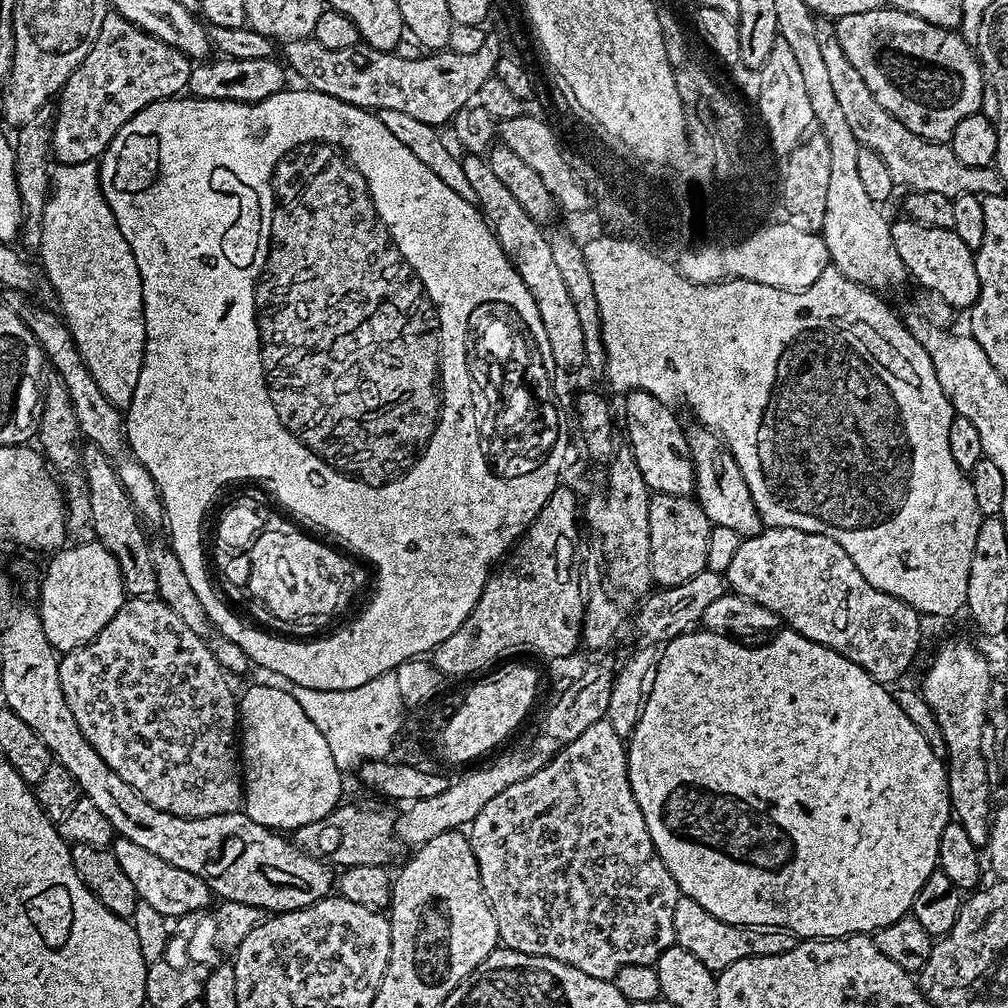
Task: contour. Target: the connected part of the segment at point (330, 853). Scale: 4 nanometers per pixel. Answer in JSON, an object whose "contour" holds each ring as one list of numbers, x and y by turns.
{"contour":[[344,802,336,807,333,812,326,814,326,818,318,818,306,826,295,829,294,842,306,854,315,856,325,862,331,862,333,865,340,864,341,869,366,866,367,864,388,866,391,865,392,855,396,852,396,844,398,845,397,817,397,813,392,813,388,808,363,808,360,804,347,804,347,802]]}

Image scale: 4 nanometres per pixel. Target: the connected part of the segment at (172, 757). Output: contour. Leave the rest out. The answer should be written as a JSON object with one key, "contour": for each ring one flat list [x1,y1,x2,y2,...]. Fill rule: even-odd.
{"contour":[[147,596,125,599,121,608,110,618,110,622,98,631,96,637,70,652,63,653,59,661,62,694,66,698,66,706,70,706,70,714,74,714,74,722,78,722,78,730,82,730,86,742,94,746,98,758,102,758,102,762,106,762,106,766,110,766,110,770,114,770,114,774,118,774,118,778,126,782,126,786,130,786,139,796,146,798,150,806,175,816,186,817,213,816,241,811,244,802,244,786,241,749,238,747,237,697,235,695,232,697,232,690,228,686,229,677,208,648,208,643,198,634,194,634,194,630,190,630,190,626,186,626,186,622,182,622,182,618,178,618,178,614,170,610,170,606,166,606,158,598]]}

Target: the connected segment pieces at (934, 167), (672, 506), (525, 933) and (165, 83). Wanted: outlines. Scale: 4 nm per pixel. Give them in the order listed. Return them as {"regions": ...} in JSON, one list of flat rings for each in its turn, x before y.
{"regions":[[[828,30,820,36,822,59,826,61,826,70,830,83,838,98,838,107,843,111,846,122,850,126,850,134,860,148,869,148,882,162,886,162,886,170,890,172,893,185,904,187,913,192,929,192,943,196,961,196,974,194,981,198,986,196,1005,195,1006,185,996,173,995,167,965,166,954,154,954,150,947,143,927,140,902,126,894,114,890,114,870,94,870,86,862,82,862,74,850,66,850,60,842,50,835,31]],[[657,492,648,501,648,521,652,578,661,589,689,582,707,569,706,550,710,550,710,534,714,525,695,499]],[[607,718,594,722,588,730,583,731,578,738,559,749,560,753,549,764,541,763,532,776,507,786,496,798,491,798,478,815,473,818,466,835,478,862,478,874,482,882,484,897,492,908,494,922,498,926,500,944,506,948,513,948,522,954,531,956,545,956,554,958,563,964,574,966,574,970,582,970,582,974,590,974,590,978,612,980,622,970,622,966,638,966,639,964,655,965,658,957,664,951,677,944,684,948,702,966,706,966,713,974,726,970,726,966,734,966,734,962,742,962,742,958,758,958,759,956,773,956,786,954,794,950,798,943,793,933,782,928,754,928,746,924,731,924,722,918,714,918,714,914,707,912,694,898,682,895,678,882,670,874,670,870,656,853,654,842,650,838,650,830,646,830,646,818,642,818,642,810,634,798,634,790,630,786,628,777,628,749,625,737,619,736,610,726]],[[109,10,106,14,106,18,102,22,102,30,98,34,98,38,94,42,90,54,86,54,84,61,76,67,74,74,70,74,70,78,58,93,60,109,58,107,55,109,52,122,52,141,50,143,51,155,55,157,55,159,57,156,57,161,59,161,60,164,86,164,95,161,97,158,103,156,105,150,108,149,110,142,114,138,114,134,118,134,118,130,122,130,122,126,126,126,126,122,130,122,130,118,134,118,134,114,138,114,146,106,157,104,160,100,170,100,179,97,188,87,188,79,191,76,193,67,193,61,186,57,179,49,175,48,174,45,168,45,166,42,159,41,158,38,152,37,151,34,131,24,126,18,120,16,117,11]]]}

